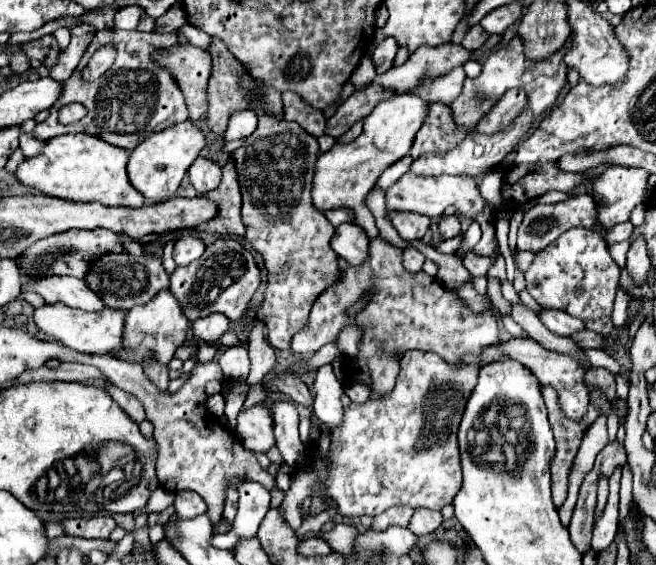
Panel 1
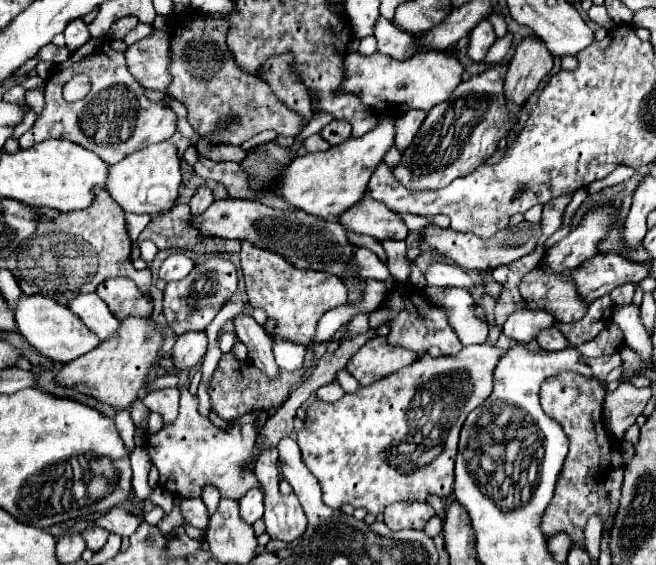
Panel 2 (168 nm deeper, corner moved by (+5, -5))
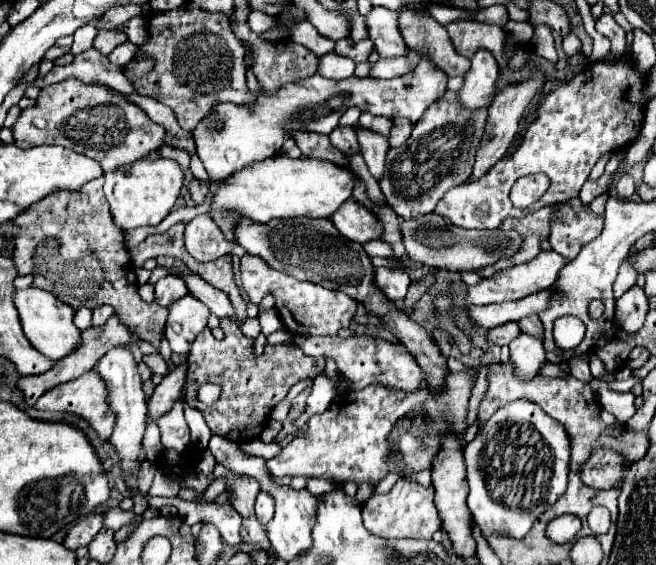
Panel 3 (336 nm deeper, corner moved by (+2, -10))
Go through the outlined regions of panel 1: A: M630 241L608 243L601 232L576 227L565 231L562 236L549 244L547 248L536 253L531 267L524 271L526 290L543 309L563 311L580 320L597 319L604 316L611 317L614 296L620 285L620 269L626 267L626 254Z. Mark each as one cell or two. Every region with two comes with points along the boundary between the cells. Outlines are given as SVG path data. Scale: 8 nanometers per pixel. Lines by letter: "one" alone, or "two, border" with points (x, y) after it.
A: two, border (608, 243), (606, 246), (607, 251), (620, 268)

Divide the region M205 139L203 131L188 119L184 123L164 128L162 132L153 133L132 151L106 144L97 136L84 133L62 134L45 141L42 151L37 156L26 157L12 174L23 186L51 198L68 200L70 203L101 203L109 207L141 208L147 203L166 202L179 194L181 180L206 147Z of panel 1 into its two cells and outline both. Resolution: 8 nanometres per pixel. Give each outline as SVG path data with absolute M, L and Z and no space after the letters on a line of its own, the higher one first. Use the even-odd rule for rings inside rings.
M192 120L176 124L164 131L153 133L142 140L129 153L127 177L133 189L137 190L149 204L161 203L177 196L181 190L181 180L188 174L191 164L206 147L206 137Z
M68 133L45 141L45 147L37 156L26 157L13 177L45 196L68 200L70 203L101 203L109 207L141 208L148 202L133 189L127 177L130 151L106 144L97 136L84 133Z

